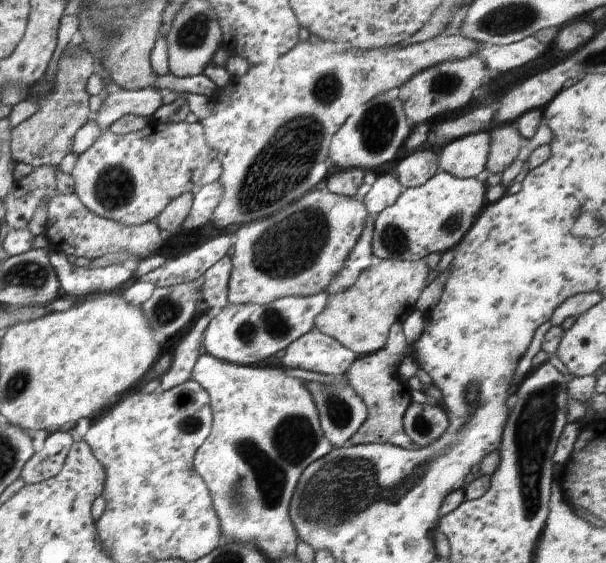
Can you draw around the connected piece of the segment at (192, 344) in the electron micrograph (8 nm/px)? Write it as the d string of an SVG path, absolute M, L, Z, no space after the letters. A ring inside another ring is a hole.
M196 319L190 332L176 347L174 355L172 355L170 369L162 376L160 387L156 389L156 393L164 393L164 391L190 380L192 369L194 369L196 360L200 357L204 329L206 327L198 327L198 319Z

